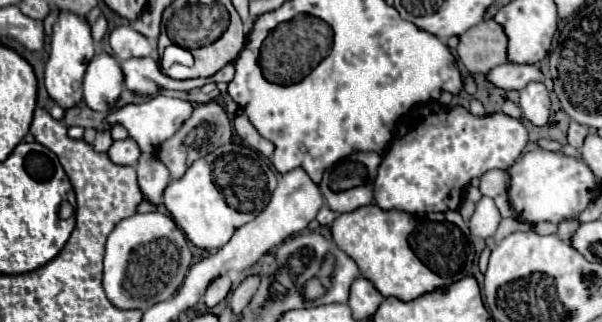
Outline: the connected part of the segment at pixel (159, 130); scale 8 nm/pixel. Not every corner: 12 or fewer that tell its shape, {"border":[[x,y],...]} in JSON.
{"border":[[156,95],[104,117],[142,151],[156,151],[192,115],[182,99]]}

